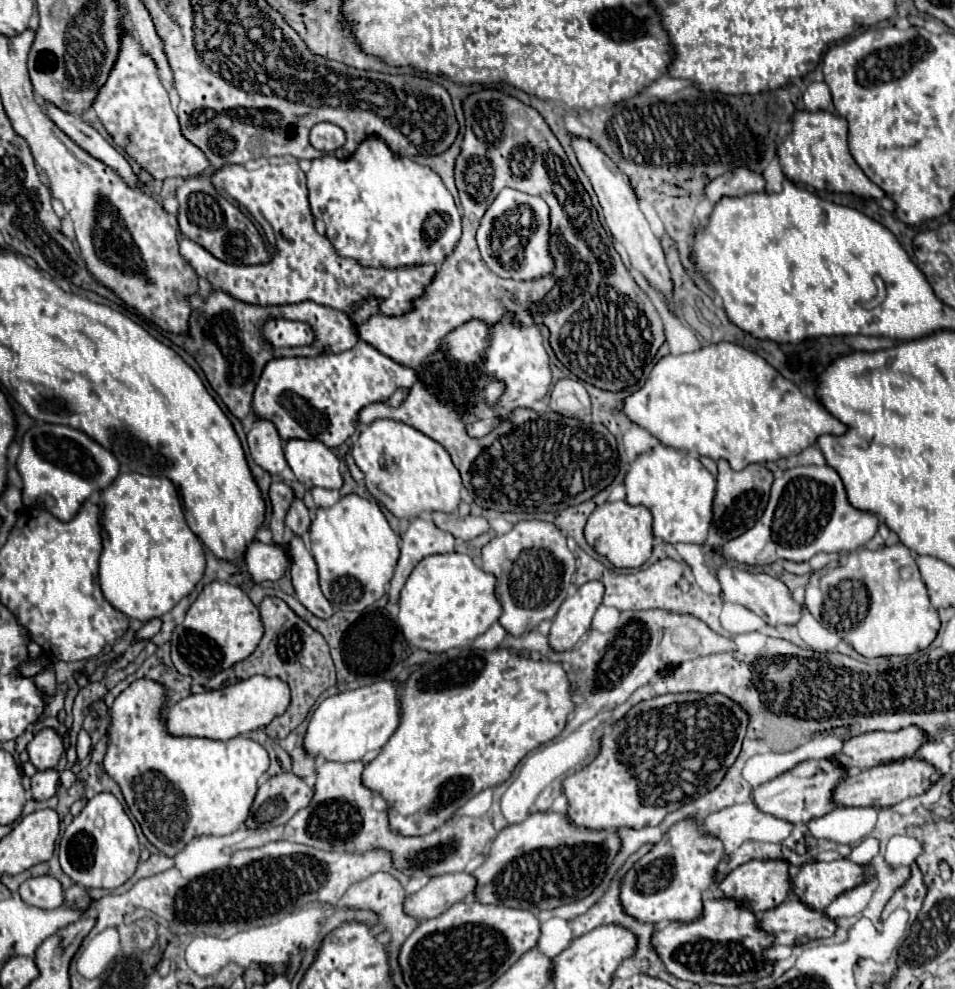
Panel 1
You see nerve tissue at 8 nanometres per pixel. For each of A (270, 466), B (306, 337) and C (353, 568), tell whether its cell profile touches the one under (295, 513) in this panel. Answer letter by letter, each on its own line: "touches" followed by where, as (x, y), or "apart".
A: apart
B: apart
C: touches (310, 523)

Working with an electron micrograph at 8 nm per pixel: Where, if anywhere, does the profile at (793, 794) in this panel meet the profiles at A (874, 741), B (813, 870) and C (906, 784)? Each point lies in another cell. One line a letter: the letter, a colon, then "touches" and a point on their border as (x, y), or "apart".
A: touches (838, 764)
B: apart
C: touches (834, 788)

